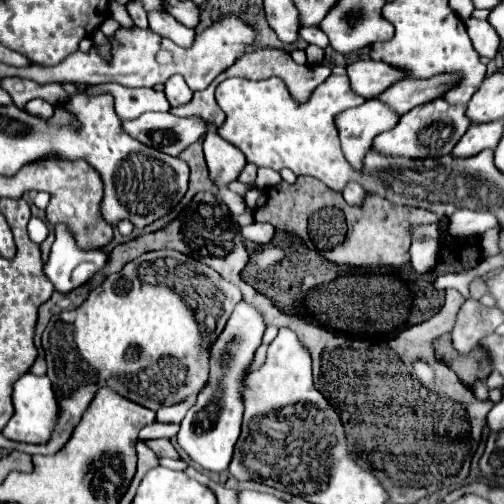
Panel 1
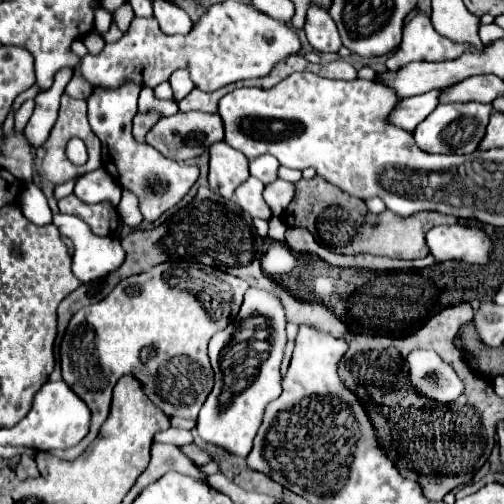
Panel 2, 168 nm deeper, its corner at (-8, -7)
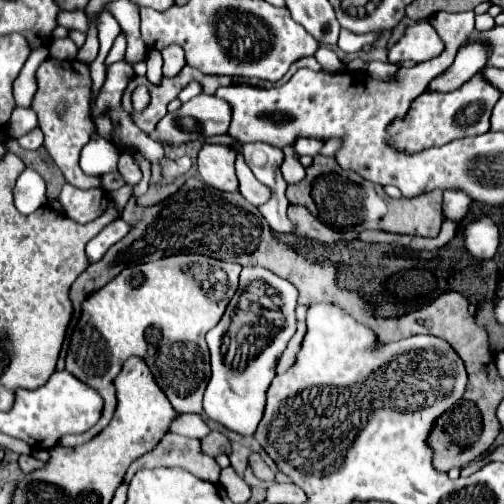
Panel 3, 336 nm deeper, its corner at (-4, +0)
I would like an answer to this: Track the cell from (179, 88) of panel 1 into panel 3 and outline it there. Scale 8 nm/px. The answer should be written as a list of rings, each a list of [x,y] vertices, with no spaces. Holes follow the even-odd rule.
[[[168,46],[162,50],[162,58],[164,58],[164,76],[176,76],[180,72],[180,68],[186,66],[184,60],[184,50],[180,46]]]

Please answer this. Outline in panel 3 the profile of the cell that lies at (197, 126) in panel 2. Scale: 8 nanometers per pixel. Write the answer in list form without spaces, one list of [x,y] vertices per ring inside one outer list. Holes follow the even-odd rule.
[[[198,94],[192,100],[184,102],[176,112],[168,112],[156,124],[156,138],[158,138],[158,142],[162,142],[164,148],[174,148],[174,146],[180,146],[180,144],[186,144],[192,140],[204,142],[204,138],[208,138],[208,136],[226,134],[228,124],[230,124],[230,106],[216,96]]]

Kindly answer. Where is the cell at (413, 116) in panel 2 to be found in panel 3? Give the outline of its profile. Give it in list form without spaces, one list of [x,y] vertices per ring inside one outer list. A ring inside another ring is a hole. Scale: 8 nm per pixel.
[[[468,44],[458,50],[456,60],[452,66],[436,76],[428,88],[436,88],[436,92],[452,92],[460,88],[464,82],[468,82],[476,72],[480,72],[486,66],[488,60],[488,48],[482,44]]]

